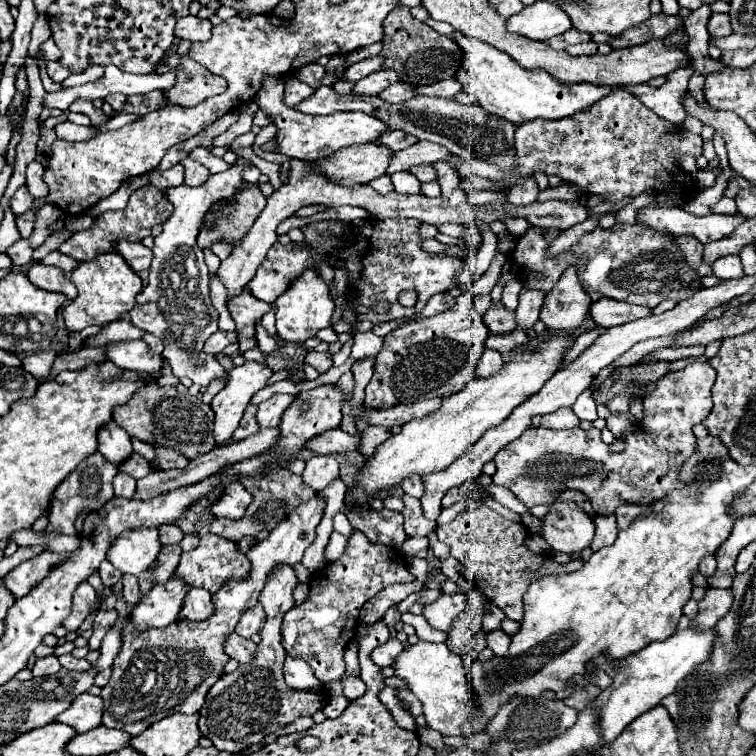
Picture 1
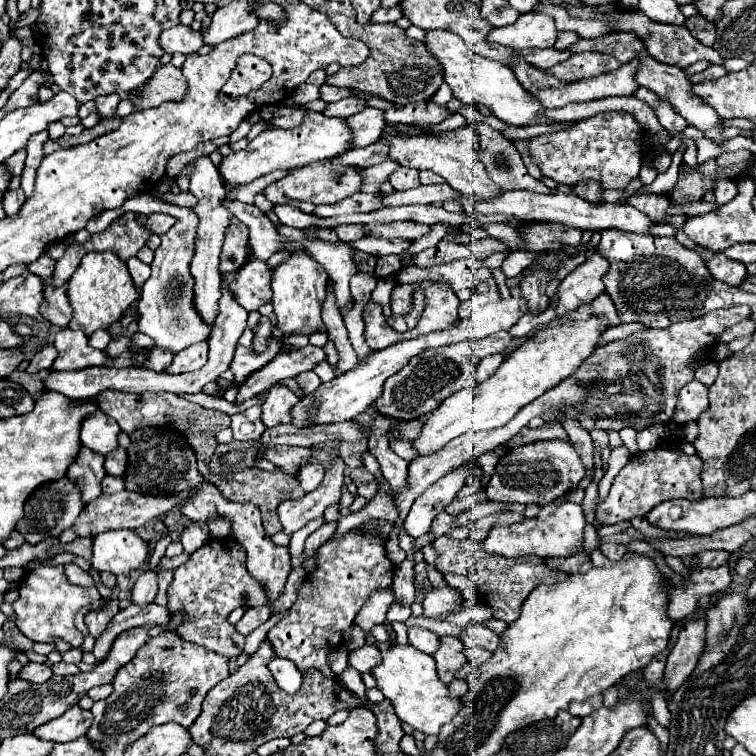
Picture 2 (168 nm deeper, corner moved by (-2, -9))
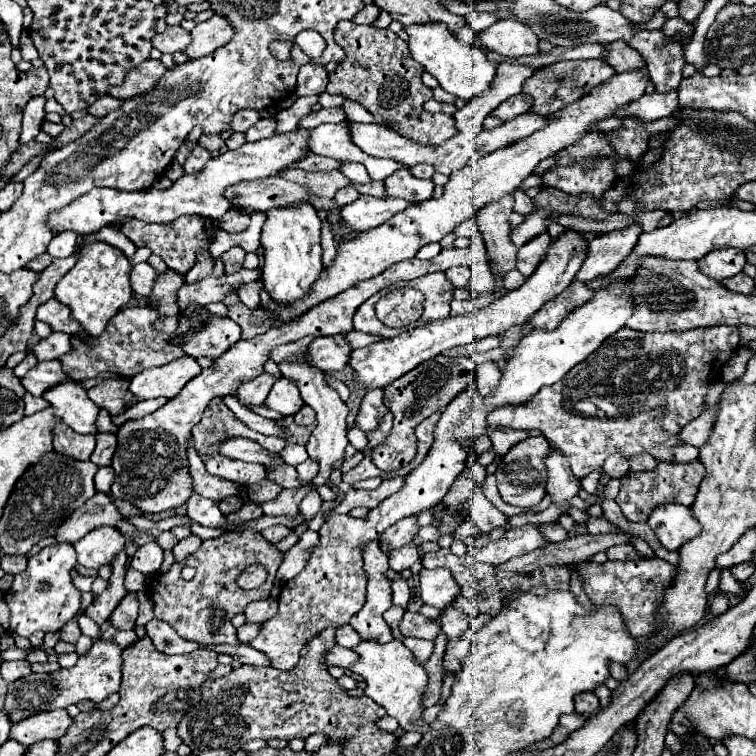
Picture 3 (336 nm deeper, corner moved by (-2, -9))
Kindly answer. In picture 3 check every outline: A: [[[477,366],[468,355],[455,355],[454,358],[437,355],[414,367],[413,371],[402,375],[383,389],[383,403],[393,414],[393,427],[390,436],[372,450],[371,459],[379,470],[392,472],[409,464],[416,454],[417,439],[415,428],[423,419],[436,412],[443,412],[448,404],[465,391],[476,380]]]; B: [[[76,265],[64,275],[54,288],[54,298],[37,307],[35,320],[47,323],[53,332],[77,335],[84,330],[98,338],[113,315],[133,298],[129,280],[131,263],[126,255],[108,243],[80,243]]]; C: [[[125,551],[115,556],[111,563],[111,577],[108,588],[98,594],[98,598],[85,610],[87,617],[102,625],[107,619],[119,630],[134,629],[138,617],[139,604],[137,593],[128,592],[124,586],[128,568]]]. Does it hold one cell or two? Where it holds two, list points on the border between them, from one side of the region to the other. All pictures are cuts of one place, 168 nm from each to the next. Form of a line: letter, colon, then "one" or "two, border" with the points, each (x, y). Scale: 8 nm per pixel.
A: one
B: two, border (54, 298), (62, 302), (69, 309), (71, 316), (81, 329)
C: two, border (128, 592), (113, 609), (109, 618)

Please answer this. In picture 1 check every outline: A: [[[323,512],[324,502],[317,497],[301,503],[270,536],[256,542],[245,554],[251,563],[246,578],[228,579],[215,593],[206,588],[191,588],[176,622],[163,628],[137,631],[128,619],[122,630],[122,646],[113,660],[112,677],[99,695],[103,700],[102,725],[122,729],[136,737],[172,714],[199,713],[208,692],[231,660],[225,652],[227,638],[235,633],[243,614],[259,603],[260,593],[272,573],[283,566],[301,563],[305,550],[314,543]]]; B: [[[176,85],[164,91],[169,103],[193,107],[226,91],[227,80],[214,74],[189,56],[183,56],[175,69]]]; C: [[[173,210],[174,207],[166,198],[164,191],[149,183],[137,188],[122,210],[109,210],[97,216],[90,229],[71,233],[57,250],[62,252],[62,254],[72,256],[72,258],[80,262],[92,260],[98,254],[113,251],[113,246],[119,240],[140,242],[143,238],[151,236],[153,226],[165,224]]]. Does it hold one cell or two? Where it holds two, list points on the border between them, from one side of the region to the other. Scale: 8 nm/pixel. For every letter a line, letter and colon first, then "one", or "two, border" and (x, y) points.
A: two, border (211, 593), (212, 612), (207, 617), (200, 620), (179, 619)
B: one
C: one

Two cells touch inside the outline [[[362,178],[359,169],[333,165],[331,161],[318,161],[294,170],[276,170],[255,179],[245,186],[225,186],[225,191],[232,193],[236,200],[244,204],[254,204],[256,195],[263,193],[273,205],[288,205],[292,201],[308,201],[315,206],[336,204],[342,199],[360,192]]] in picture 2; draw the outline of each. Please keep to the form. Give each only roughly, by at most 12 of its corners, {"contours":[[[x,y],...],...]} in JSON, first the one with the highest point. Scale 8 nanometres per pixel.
{"contours":[[[318,161],[263,189],[273,205],[336,204],[360,192],[359,169]],[[276,170],[245,186],[231,187],[241,203],[254,204],[266,186],[284,178],[289,170]]]}

